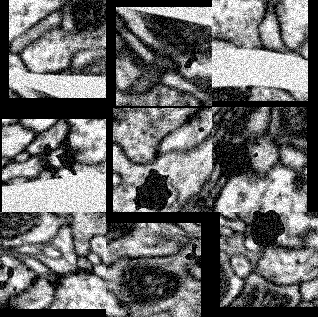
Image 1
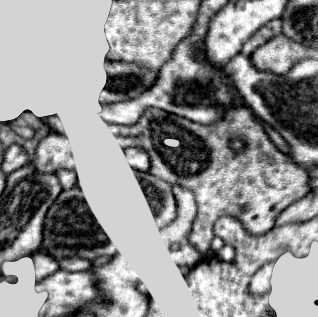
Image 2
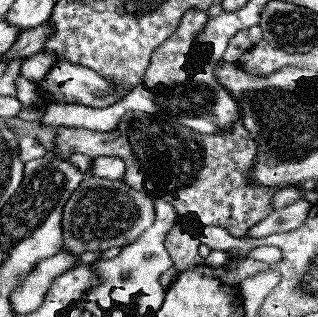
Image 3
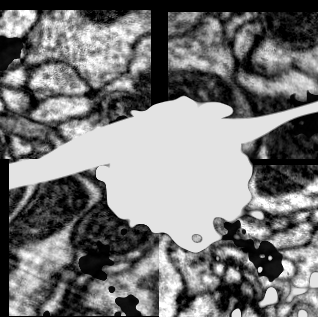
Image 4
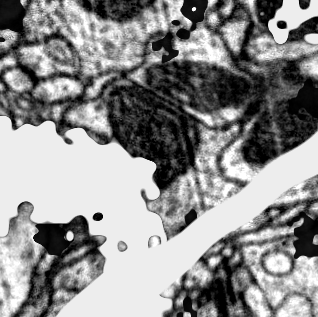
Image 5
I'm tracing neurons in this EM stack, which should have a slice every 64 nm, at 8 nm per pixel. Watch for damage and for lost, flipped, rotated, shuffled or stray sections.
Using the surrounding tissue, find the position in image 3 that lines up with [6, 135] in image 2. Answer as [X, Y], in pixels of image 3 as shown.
[14, 131]

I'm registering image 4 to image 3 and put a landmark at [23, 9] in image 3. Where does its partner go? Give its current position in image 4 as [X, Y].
[13, 17]

